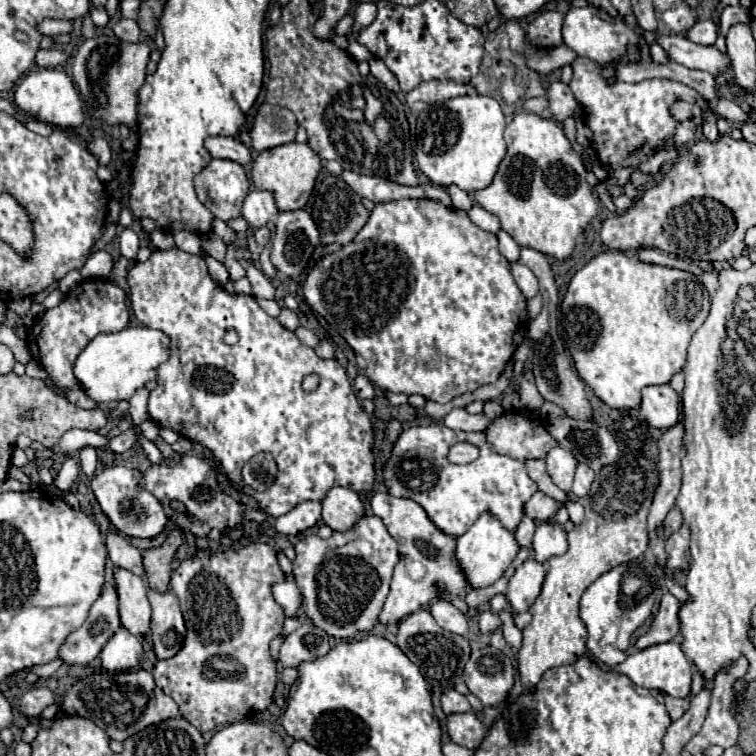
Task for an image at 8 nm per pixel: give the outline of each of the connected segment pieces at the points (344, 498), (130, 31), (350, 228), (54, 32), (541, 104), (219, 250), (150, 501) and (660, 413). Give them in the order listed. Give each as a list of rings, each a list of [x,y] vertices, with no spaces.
[[[334,486],[322,500],[322,520],[332,528],[346,532],[352,524],[364,516],[364,506],[354,490]]]
[[[120,18],[120,20],[114,24],[114,34],[116,34],[120,40],[126,40],[126,42],[140,42],[138,22],[136,22],[136,20],[130,20],[130,18]]]
[[[328,174],[316,186],[310,216],[314,218],[314,224],[320,230],[320,242],[322,244],[332,244],[332,242],[350,244],[354,240],[354,236],[358,234],[358,230],[368,222],[370,212],[364,208],[362,198],[358,194],[354,194],[354,190],[350,190],[350,186],[346,186],[346,182],[340,176]]]
[[[42,20],[38,24],[38,32],[44,36],[58,36],[58,34],[68,34],[72,30],[72,24],[68,20]]]
[[[546,96],[530,98],[530,100],[524,102],[524,108],[530,110],[530,112],[536,112],[536,114],[540,114],[540,116],[548,116],[548,114],[544,114],[546,108],[548,108],[548,98],[546,98]]]
[[[208,232],[208,234],[204,234],[204,236],[202,236],[202,248],[204,248],[210,256],[218,258],[220,262],[224,260],[226,244],[224,244],[224,240],[222,240],[220,236],[216,236],[214,232]]]
[[[112,466],[112,468],[106,468],[102,474],[94,476],[90,486],[102,512],[110,518],[110,522],[114,524],[114,528],[118,528],[118,532],[126,536],[136,536],[136,538],[154,538],[164,530],[168,518],[162,510],[162,504],[148,490],[138,490],[140,478],[142,474],[134,468]]]
[[[670,384],[646,386],[638,412],[654,428],[672,428],[680,420],[680,396]]]

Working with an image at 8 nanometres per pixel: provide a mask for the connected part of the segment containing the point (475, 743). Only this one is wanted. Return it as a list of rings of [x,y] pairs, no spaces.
[[[472,710],[466,714],[450,714],[446,726],[452,742],[466,748],[478,748],[482,738],[486,736],[486,726],[482,728],[480,718]]]

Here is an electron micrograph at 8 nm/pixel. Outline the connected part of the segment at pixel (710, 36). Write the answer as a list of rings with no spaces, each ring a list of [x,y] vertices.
[[[698,20],[690,30],[688,30],[688,38],[696,44],[702,44],[702,46],[710,46],[716,42],[718,38],[718,28],[714,22],[710,20]]]

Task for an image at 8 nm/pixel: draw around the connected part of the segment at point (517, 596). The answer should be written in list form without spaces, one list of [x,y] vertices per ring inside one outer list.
[[[528,558],[520,568],[516,568],[506,590],[506,598],[514,614],[526,612],[534,604],[534,600],[542,590],[544,576],[546,576],[544,564],[536,562],[534,558]]]

